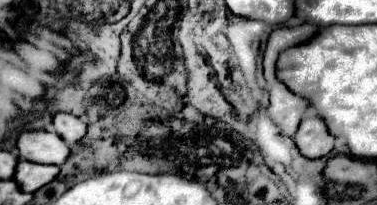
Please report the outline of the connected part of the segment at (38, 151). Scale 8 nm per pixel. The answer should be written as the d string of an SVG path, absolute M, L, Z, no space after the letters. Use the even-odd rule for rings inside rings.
M49 131L21 133L17 149L19 149L19 159L45 165L63 165L71 153L59 135Z

